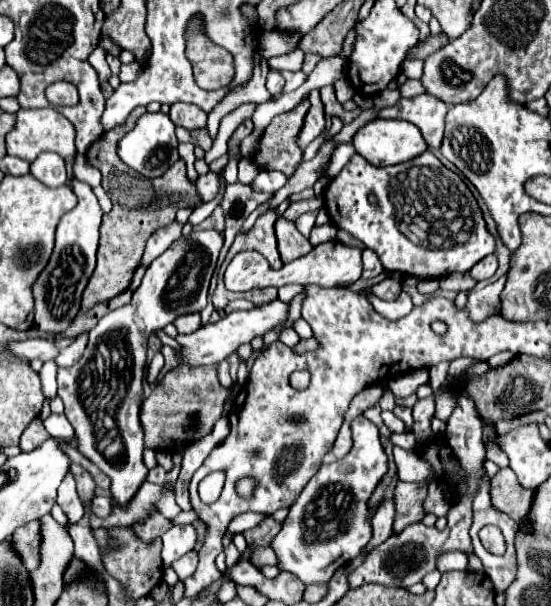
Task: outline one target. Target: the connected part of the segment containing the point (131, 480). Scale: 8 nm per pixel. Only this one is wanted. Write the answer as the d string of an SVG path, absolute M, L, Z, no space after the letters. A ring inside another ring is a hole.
M195 229L189 237L173 243L147 267L141 285L133 291L131 303L113 309L89 331L83 359L75 367L59 369L57 373L59 397L75 429L79 451L111 479L113 507L127 507L149 471L143 463L143 429L139 423L147 337L163 329L177 315L195 313L207 305L207 289L221 247L223 237L215 229ZM195 251L201 251L201 257Z

